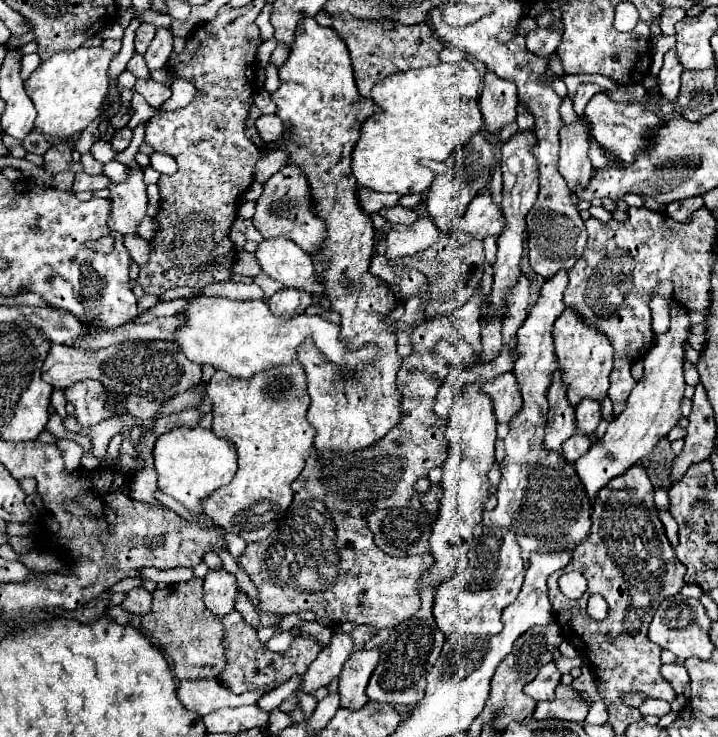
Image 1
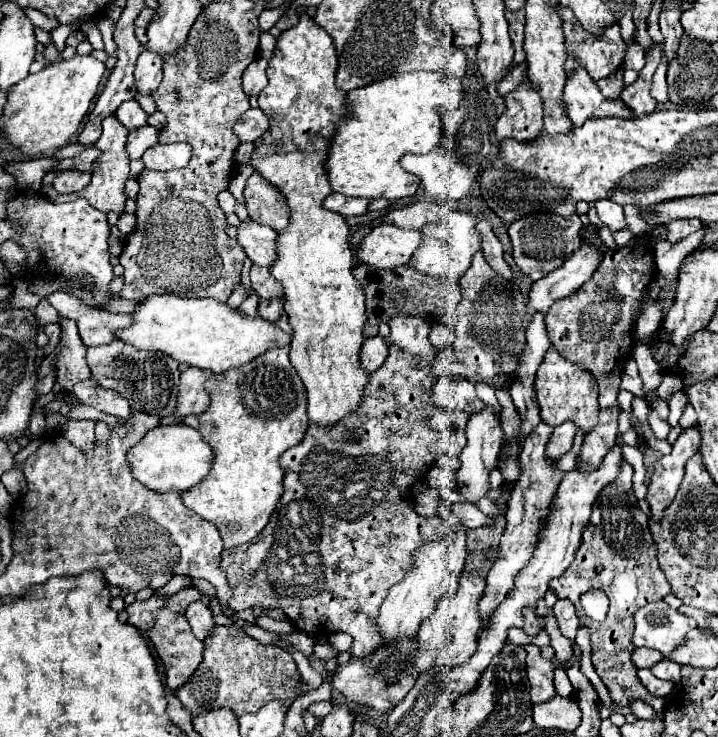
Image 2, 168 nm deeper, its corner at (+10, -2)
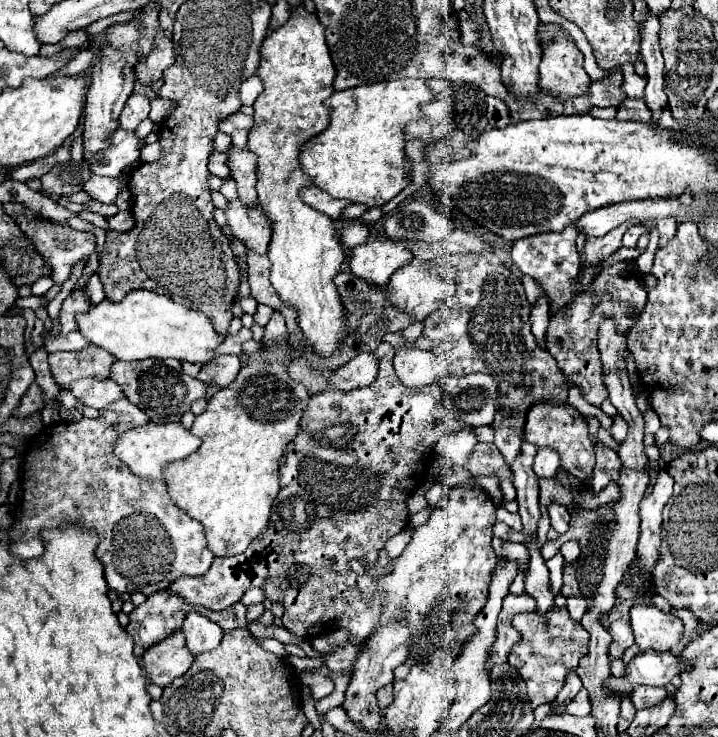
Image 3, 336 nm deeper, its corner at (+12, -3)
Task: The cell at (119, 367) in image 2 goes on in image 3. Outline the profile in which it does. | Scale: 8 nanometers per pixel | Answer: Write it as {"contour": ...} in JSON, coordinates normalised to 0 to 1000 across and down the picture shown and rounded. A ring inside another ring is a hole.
{"contour":[[[164,488],[156,497],[153,513],[170,524],[175,540],[189,548],[195,556],[206,562],[206,567],[217,575],[226,573],[251,573],[251,567],[265,559],[267,545],[279,543],[287,537],[287,524],[267,510],[259,510],[253,505],[253,494],[248,488],[184,488],[184,491],[170,491]]]}

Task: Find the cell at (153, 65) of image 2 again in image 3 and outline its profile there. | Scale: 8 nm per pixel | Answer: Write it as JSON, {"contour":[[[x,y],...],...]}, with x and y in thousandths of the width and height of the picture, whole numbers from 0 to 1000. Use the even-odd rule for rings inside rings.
{"contour":[[[184,128],[178,133],[178,141],[173,144],[170,155],[167,155],[167,163],[164,163],[164,174],[173,174],[173,176],[189,176],[192,168],[206,160],[206,152],[209,152],[209,138],[201,128]]]}

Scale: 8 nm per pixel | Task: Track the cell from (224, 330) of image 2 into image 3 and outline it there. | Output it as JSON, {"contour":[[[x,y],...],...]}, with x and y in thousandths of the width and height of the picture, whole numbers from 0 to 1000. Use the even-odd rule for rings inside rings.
{"contour":[[[184,393],[167,410],[145,404],[139,412],[125,415],[123,423],[106,426],[106,440],[125,467],[153,478],[164,488],[245,486],[251,491],[292,494],[309,461],[290,429],[206,393]]]}

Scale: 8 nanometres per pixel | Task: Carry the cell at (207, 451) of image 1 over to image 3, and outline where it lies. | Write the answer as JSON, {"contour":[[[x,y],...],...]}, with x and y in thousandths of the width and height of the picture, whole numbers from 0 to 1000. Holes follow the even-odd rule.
{"contour":[[[209,573],[201,578],[181,581],[178,586],[170,586],[167,594],[162,597],[159,619],[164,624],[170,624],[189,646],[226,649],[226,638],[231,630],[265,619],[267,613],[276,611],[279,602],[281,602],[281,597],[267,592],[262,583],[256,583],[251,573],[242,573],[242,575],[212,575]]]}

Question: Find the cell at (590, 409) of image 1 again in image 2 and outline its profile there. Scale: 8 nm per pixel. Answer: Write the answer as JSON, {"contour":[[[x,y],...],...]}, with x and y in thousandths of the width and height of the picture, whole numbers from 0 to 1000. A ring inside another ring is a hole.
{"contour":[[[786,571],[783,577],[777,577],[766,593],[763,617],[772,617],[772,623],[777,623],[788,612],[794,612],[794,607],[799,601],[799,590],[802,590],[802,577],[797,571]]]}

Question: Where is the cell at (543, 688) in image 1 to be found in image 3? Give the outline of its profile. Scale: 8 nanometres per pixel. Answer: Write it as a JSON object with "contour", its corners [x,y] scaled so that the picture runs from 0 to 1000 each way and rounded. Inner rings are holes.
{"contour":[[[769,822],[758,836],[719,833],[713,849],[724,858],[724,868],[708,887],[708,901],[721,909],[724,920],[735,931],[735,950],[741,961],[763,955],[786,931],[786,917],[805,906],[811,890],[819,887],[819,858],[794,839],[788,822]]]}

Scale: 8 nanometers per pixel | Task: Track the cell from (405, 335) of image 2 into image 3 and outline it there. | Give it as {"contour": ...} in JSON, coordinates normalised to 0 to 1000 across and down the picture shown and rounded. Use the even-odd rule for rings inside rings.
{"contour":[[[554,475],[549,483],[549,502],[557,518],[577,529],[599,524],[613,513],[607,502],[607,480],[599,475]]]}

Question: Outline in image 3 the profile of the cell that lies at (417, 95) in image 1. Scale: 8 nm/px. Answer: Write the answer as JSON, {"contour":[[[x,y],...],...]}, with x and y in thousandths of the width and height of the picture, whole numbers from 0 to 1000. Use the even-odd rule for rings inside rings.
{"contour":[[[565,106],[565,109],[543,109],[543,111],[524,111],[513,117],[496,117],[476,125],[465,125],[454,144],[460,147],[460,168],[457,174],[418,198],[418,225],[435,247],[457,261],[462,269],[479,269],[490,277],[507,280],[535,280],[543,274],[557,258],[568,252],[568,244],[560,239],[563,233],[563,171],[574,163],[588,160],[585,144],[604,136],[604,128],[593,117],[593,109],[585,106]]]}

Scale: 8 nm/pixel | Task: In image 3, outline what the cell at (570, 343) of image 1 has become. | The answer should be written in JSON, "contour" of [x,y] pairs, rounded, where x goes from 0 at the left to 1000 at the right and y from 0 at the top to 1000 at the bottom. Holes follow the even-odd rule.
{"contour":[[[772,545],[744,548],[733,564],[730,597],[738,602],[747,602],[749,608],[774,611],[780,619],[780,635],[783,638],[788,638],[791,643],[811,651],[811,657],[816,657],[822,651],[825,635],[827,635],[827,600],[822,597],[816,570],[794,548],[780,548],[780,551]]]}

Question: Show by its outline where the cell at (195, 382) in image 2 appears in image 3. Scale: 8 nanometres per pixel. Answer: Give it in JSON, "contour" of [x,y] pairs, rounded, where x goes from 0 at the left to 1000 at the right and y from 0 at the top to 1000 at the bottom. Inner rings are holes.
{"contour":[[[304,483],[295,494],[281,497],[276,516],[284,521],[298,518],[304,524],[318,524],[334,505],[334,486],[331,483]]]}

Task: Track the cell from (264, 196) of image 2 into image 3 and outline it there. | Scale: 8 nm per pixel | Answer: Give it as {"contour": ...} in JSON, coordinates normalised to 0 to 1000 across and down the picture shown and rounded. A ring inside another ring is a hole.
{"contour":[[[320,198],[315,204],[318,212],[318,228],[320,228],[320,242],[329,247],[329,258],[334,271],[343,280],[359,277],[357,266],[357,209],[348,206],[345,201],[334,204],[329,198]]]}

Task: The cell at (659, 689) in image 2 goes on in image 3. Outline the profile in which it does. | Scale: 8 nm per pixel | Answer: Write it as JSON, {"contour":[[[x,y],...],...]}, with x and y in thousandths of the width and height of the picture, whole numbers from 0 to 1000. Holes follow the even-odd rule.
{"contour":[[[889,931],[889,934],[880,939],[877,950],[880,950],[880,955],[883,955],[886,963],[894,963],[894,961],[919,955],[919,950],[925,950],[928,942],[930,942],[930,939],[928,939],[925,934],[916,934],[916,931]]]}

